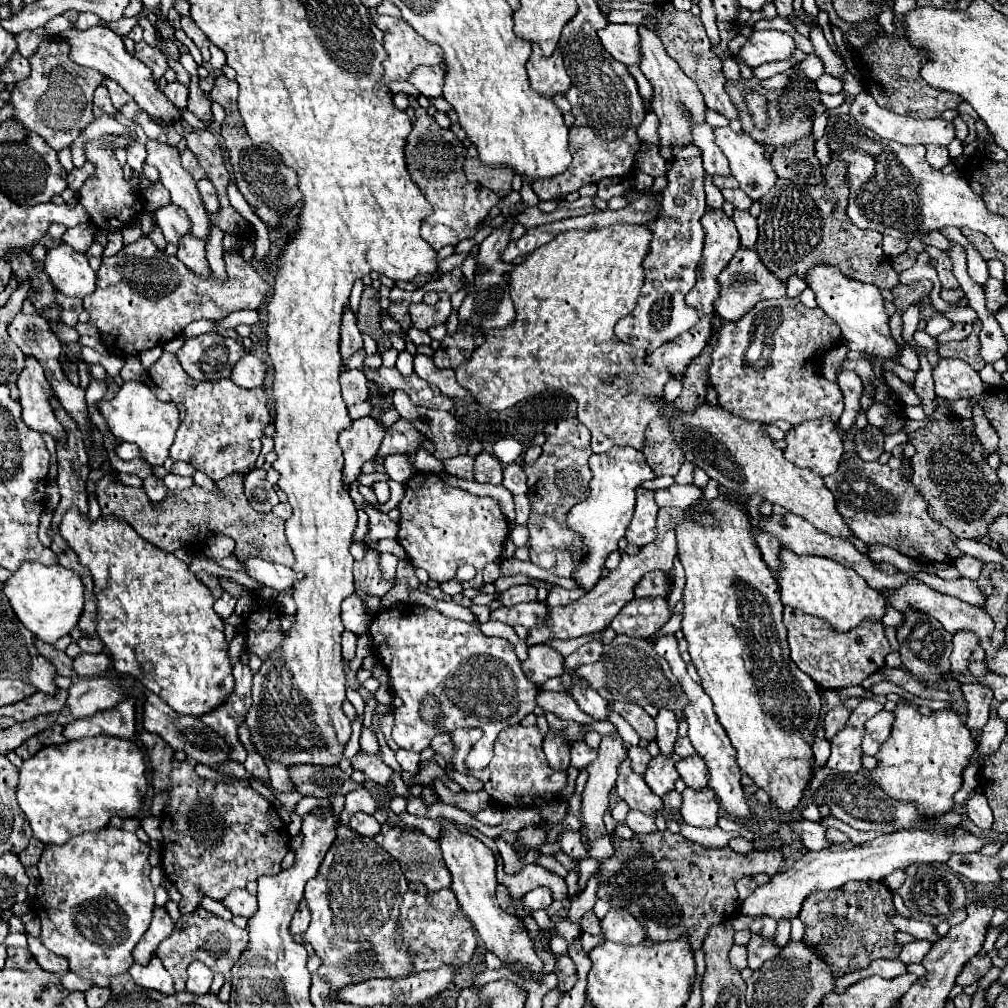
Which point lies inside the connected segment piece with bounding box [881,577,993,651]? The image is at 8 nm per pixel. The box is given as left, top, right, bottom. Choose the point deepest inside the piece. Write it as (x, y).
(952, 613)

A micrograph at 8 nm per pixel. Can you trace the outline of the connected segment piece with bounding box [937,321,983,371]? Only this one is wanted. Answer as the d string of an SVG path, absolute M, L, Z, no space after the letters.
M975 321L973 323L973 331L971 335L961 341L961 343L941 343L937 345L937 353L941 359L949 359L949 357L955 357L955 359L961 359L965 363L969 363L975 371L981 369L981 355L979 355L979 331L981 331L981 321Z

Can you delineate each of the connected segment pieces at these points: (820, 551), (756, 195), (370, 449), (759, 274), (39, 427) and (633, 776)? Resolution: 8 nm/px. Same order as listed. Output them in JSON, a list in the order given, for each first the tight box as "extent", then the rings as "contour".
[{"extent":[751,515,899,589],"contour":[[[771,515],[763,521],[753,523],[751,521],[751,533],[757,531],[765,531],[769,535],[773,535],[781,547],[797,553],[797,555],[821,555],[827,559],[837,561],[839,565],[851,567],[855,573],[859,573],[873,589],[883,589],[883,587],[895,587],[895,583],[899,583],[899,579],[891,579],[891,575],[879,575],[879,571],[871,571],[871,559],[861,555],[851,543],[837,543],[837,539],[831,539],[829,535],[823,535],[821,531],[815,531],[811,527],[811,523],[807,523],[805,519],[799,519],[795,515]]]},{"extent":[713,127,777,201],"contour":[[[715,127],[713,131],[715,145],[719,145],[729,159],[731,173],[739,181],[739,187],[753,201],[759,201],[775,185],[777,177],[771,163],[765,161],[763,145],[755,143],[747,133],[735,133],[731,127]]]},{"extent":[339,417,385,491],"contour":[[[371,417],[355,419],[351,429],[341,431],[339,435],[339,447],[345,455],[345,467],[343,467],[343,487],[347,491],[351,489],[351,483],[357,481],[361,475],[361,467],[367,461],[373,461],[379,445],[383,441],[385,429]]]},{"extent":[715,247,785,321],"contour":[[[743,247],[735,253],[731,263],[719,275],[719,285],[721,285],[721,295],[715,303],[715,311],[717,311],[719,317],[723,317],[727,321],[741,319],[761,299],[771,299],[771,297],[783,297],[785,295],[785,285],[781,285],[771,275],[771,271],[763,269],[763,263],[761,263],[759,255],[753,249],[743,249]]]},{"extent":[17,359,65,443],"contour":[[[27,359],[27,367],[23,369],[23,375],[19,375],[17,387],[21,391],[25,425],[37,433],[51,435],[55,443],[65,443],[63,425],[57,421],[55,409],[51,405],[51,383],[47,381],[43,367],[35,359]]]},{"extent":[615,757,663,817],"contour":[[[625,757],[623,763],[619,765],[619,777],[615,783],[615,791],[619,799],[623,799],[631,809],[649,813],[651,817],[659,817],[659,803],[663,801],[647,787],[647,783],[643,781],[643,775],[631,769],[629,757]]]}]

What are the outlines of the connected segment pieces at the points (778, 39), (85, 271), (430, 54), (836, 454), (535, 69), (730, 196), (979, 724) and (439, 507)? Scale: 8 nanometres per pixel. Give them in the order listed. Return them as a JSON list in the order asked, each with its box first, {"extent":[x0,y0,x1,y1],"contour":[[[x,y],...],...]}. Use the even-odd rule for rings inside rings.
[{"extent":[737,29,797,67],"contour":[[[765,29],[765,31],[755,31],[741,53],[737,55],[739,63],[747,63],[749,67],[759,67],[763,63],[771,61],[781,61],[791,57],[791,53],[797,49],[795,39],[789,33],[775,31],[775,29]]]},{"extent":[45,243,95,299],"contour":[[[65,243],[47,251],[45,271],[53,279],[57,291],[67,297],[83,299],[95,291],[95,271],[89,267],[89,261],[83,253],[77,253]]]},{"extent":[371,9,443,81],"contour":[[[371,9],[375,25],[385,33],[383,47],[387,51],[385,75],[389,81],[407,81],[407,77],[421,65],[437,65],[443,61],[443,49],[439,45],[427,43],[421,35],[415,35],[415,29],[397,17],[383,17]]]},{"extent":[785,417,843,477],"contour":[[[831,417],[803,421],[785,433],[785,459],[819,477],[831,475],[841,461],[843,443]]]},{"extent":[527,47,571,97],"contour":[[[533,47],[533,55],[527,61],[527,73],[531,89],[543,97],[555,97],[557,93],[565,95],[571,87],[559,49],[555,49],[551,57],[545,57],[539,47]]]},{"extent":[721,189,751,211],"contour":[[[721,189],[721,195],[725,201],[729,201],[735,209],[741,209],[741,211],[747,211],[751,207],[751,199],[747,195],[743,195],[743,191],[739,189]]]},{"extent":[961,683,993,729],"contour":[[[983,683],[961,685],[961,691],[969,703],[967,727],[969,729],[983,729],[983,725],[989,719],[989,707],[993,701],[993,691]]]},{"extent":[397,473,509,587],"contour":[[[419,473],[407,483],[405,497],[399,503],[401,521],[397,541],[403,545],[411,561],[429,573],[429,579],[443,583],[455,577],[461,565],[473,565],[477,569],[475,579],[465,581],[463,587],[481,587],[483,567],[501,559],[503,541],[509,535],[507,519],[499,505],[491,497],[473,497],[461,489],[455,489],[433,473]]]}]

